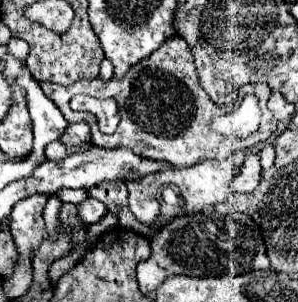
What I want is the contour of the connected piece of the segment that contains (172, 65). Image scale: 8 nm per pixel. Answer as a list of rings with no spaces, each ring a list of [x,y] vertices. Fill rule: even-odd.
[[[178,36],[168,38],[158,50],[152,52],[152,56],[148,56],[146,60],[142,60],[140,64],[136,64],[136,68],[130,68],[128,76],[124,76],[122,80],[80,80],[72,86],[60,86],[60,84],[52,84],[52,82],[44,82],[44,94],[60,108],[60,112],[64,114],[64,118],[70,123],[78,123],[85,121],[89,124],[91,129],[91,142],[100,148],[120,148],[126,146],[132,152],[136,152],[138,156],[144,158],[152,158],[152,160],[164,160],[176,166],[192,166],[204,158],[228,158],[234,150],[236,150],[236,142],[228,142],[228,138],[214,130],[214,128],[222,128],[222,116],[232,114],[231,112],[224,112],[222,106],[212,104],[212,100],[208,100],[208,94],[200,88],[198,84],[198,76],[196,76],[196,68],[194,68],[194,60],[192,60],[192,52],[188,52],[188,44],[184,44],[184,40],[180,40]],[[76,94],[88,94],[88,96],[100,96],[100,98],[108,98],[114,96],[118,98],[118,102],[122,102],[122,120],[118,124],[118,130],[112,135],[107,135],[100,132],[97,120],[94,115],[85,113],[72,112],[68,102],[72,96]],[[200,148],[210,150],[210,154],[200,154]]]

